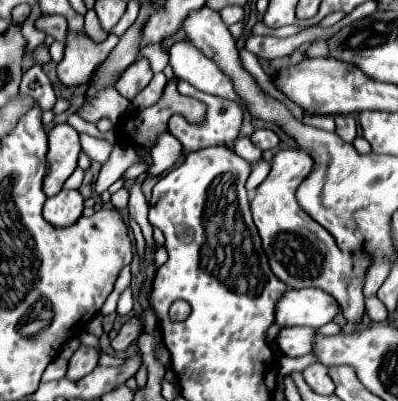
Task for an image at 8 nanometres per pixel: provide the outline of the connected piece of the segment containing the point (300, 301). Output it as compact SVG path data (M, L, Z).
M288 289L276 301L276 325L294 327L306 325L320 329L338 313L338 303L332 295L320 289Z

